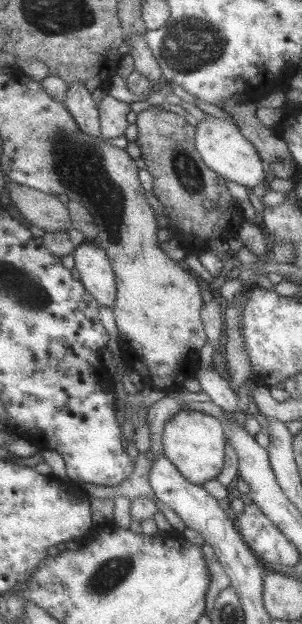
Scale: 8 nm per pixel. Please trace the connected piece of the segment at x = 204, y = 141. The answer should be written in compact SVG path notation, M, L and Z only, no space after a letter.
M207 115L204 120L198 121L194 128L194 147L207 168L226 181L236 182L247 188L259 183L264 184L267 177L263 174L262 160L254 146L239 132L236 124Z

